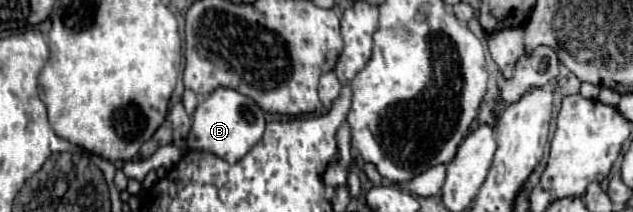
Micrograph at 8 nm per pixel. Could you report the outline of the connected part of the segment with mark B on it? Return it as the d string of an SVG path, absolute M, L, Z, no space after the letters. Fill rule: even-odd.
M216 88L194 112L194 124L186 146L190 150L204 150L220 156L222 160L234 164L262 138L264 134L264 112L262 108L248 96L232 90L232 88Z

